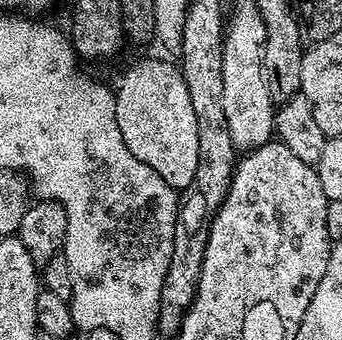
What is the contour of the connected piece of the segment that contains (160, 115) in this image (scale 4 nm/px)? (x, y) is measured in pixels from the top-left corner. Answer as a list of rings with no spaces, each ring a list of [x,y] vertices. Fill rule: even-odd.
[[[154,59],[137,61],[120,78],[119,88],[114,89],[117,126],[121,126],[121,138],[125,146],[129,146],[133,158],[145,162],[149,170],[157,170],[169,187],[182,190],[193,182],[193,174],[197,174],[197,117],[193,114],[193,101],[189,98],[182,71],[172,61]]]

